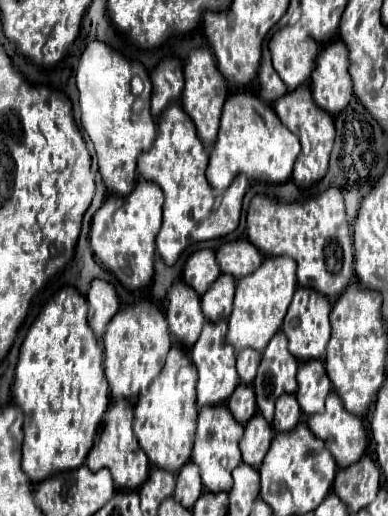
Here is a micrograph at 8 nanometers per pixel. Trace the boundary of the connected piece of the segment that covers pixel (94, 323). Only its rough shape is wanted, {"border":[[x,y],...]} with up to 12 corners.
{"border":[[94,278],[88,292],[88,322],[104,334],[120,308],[110,282]]}

